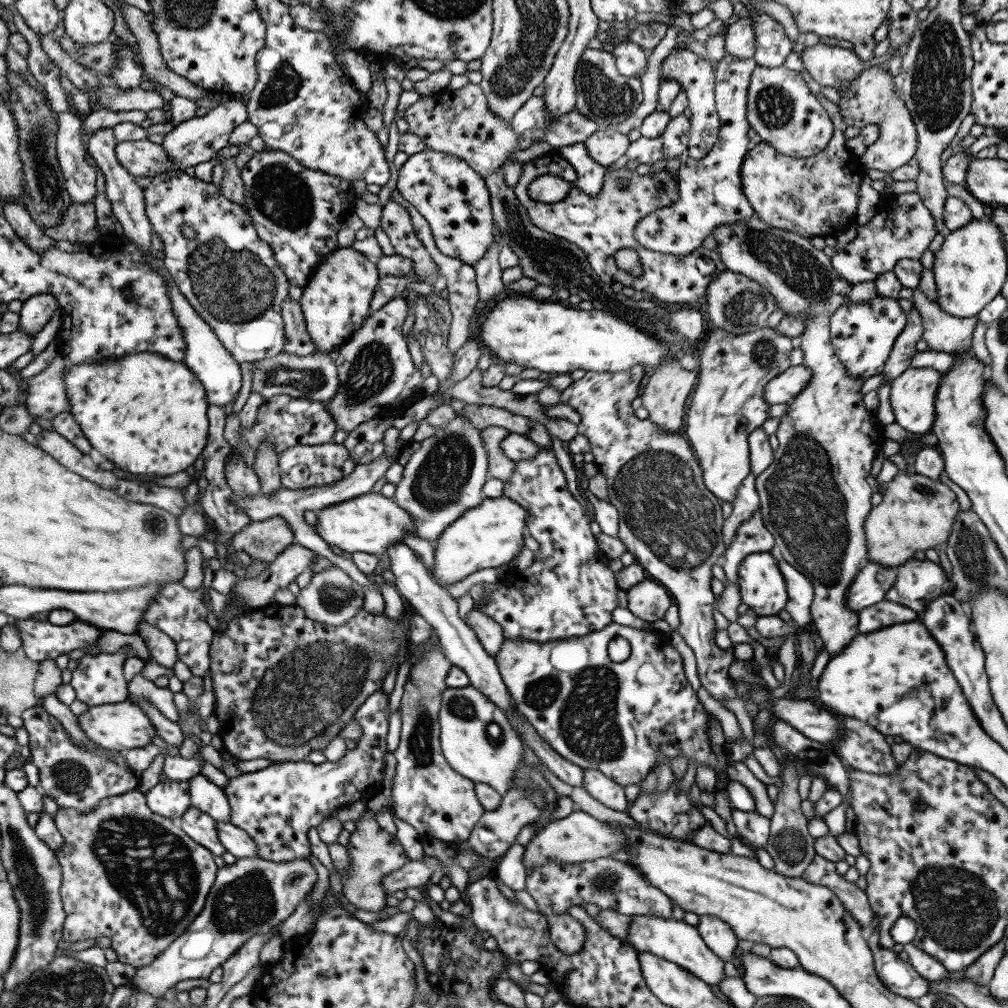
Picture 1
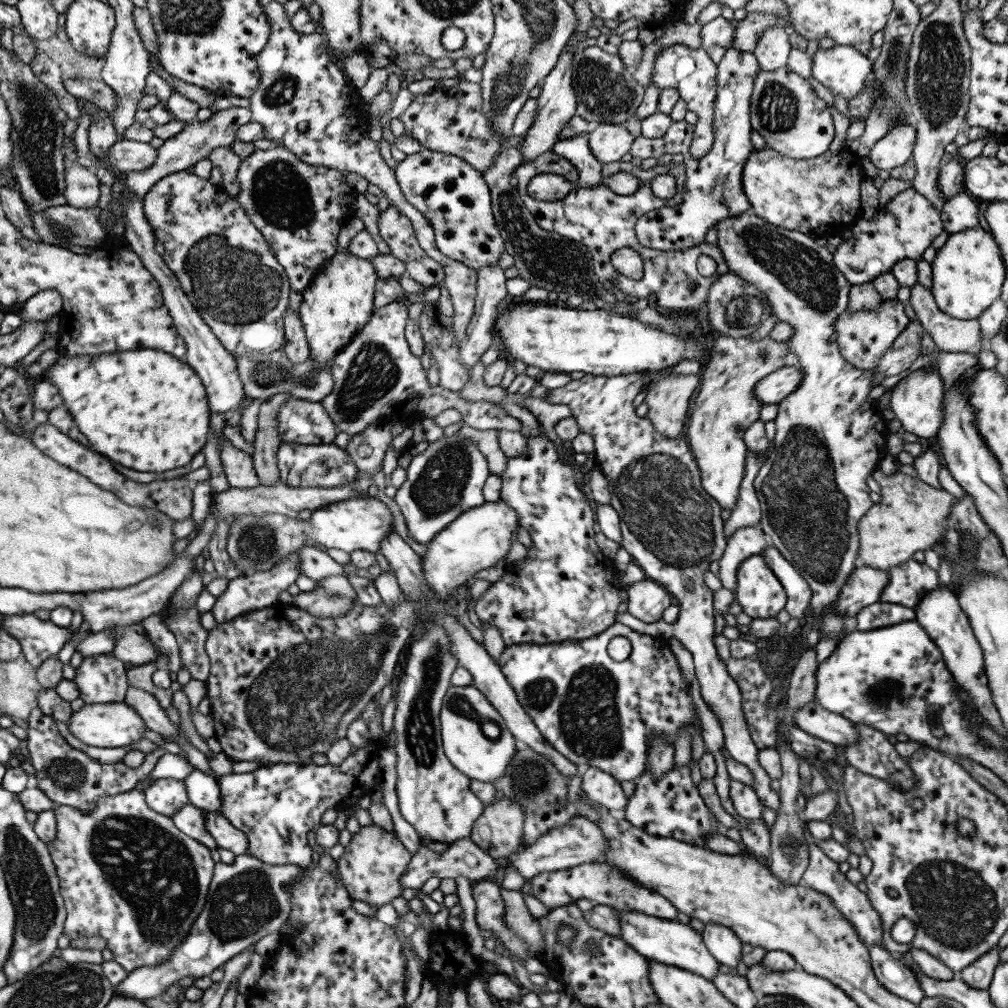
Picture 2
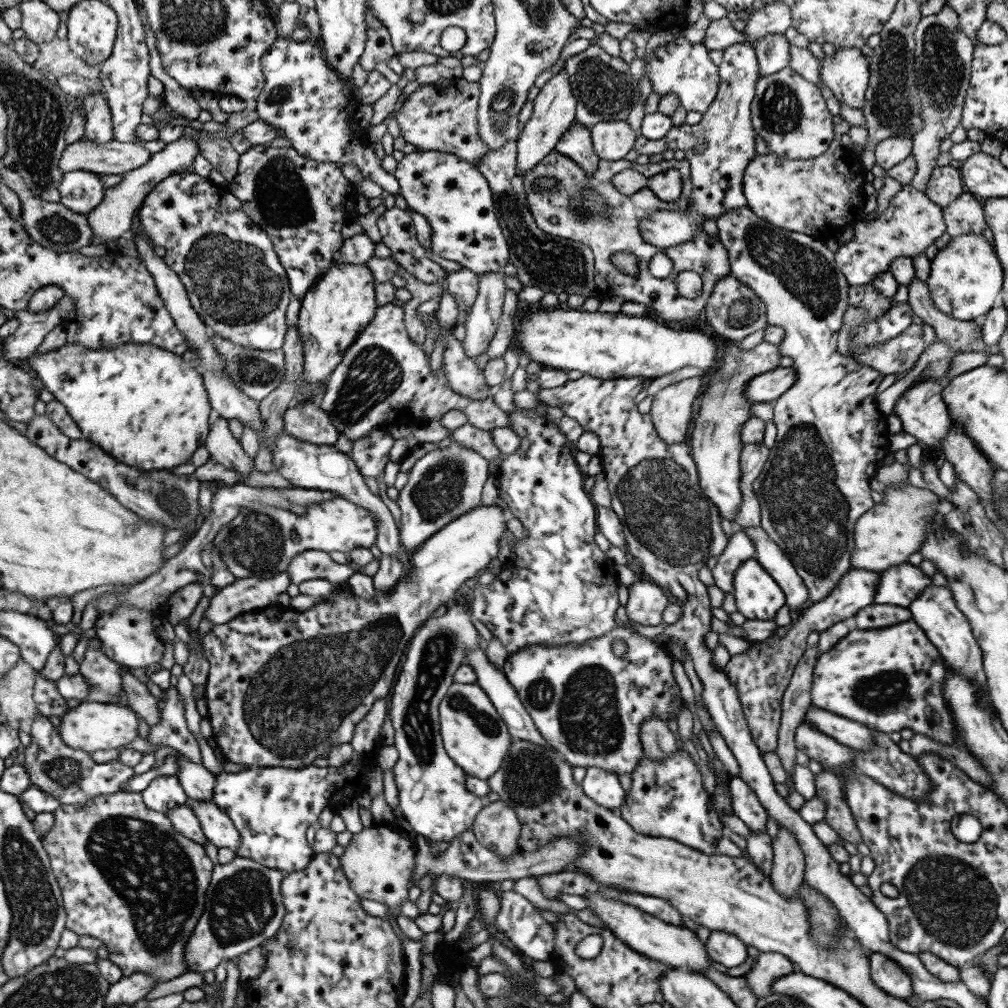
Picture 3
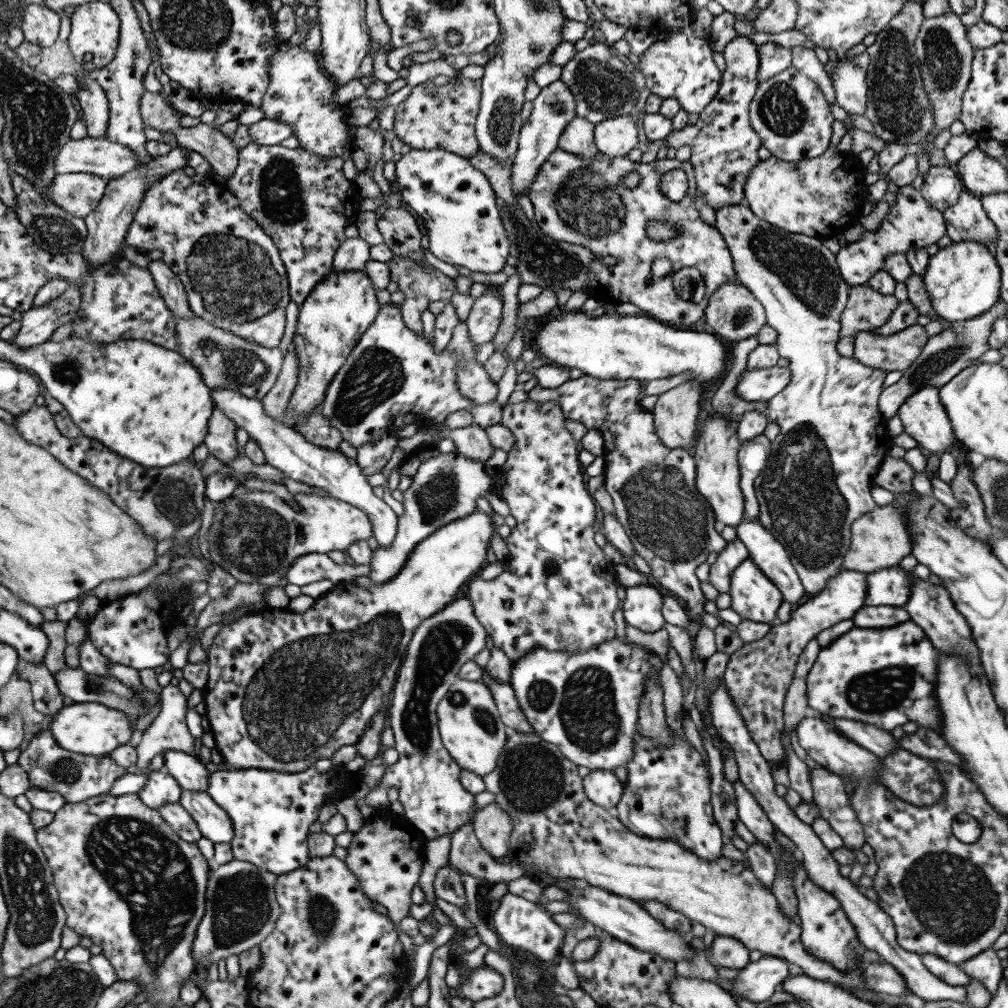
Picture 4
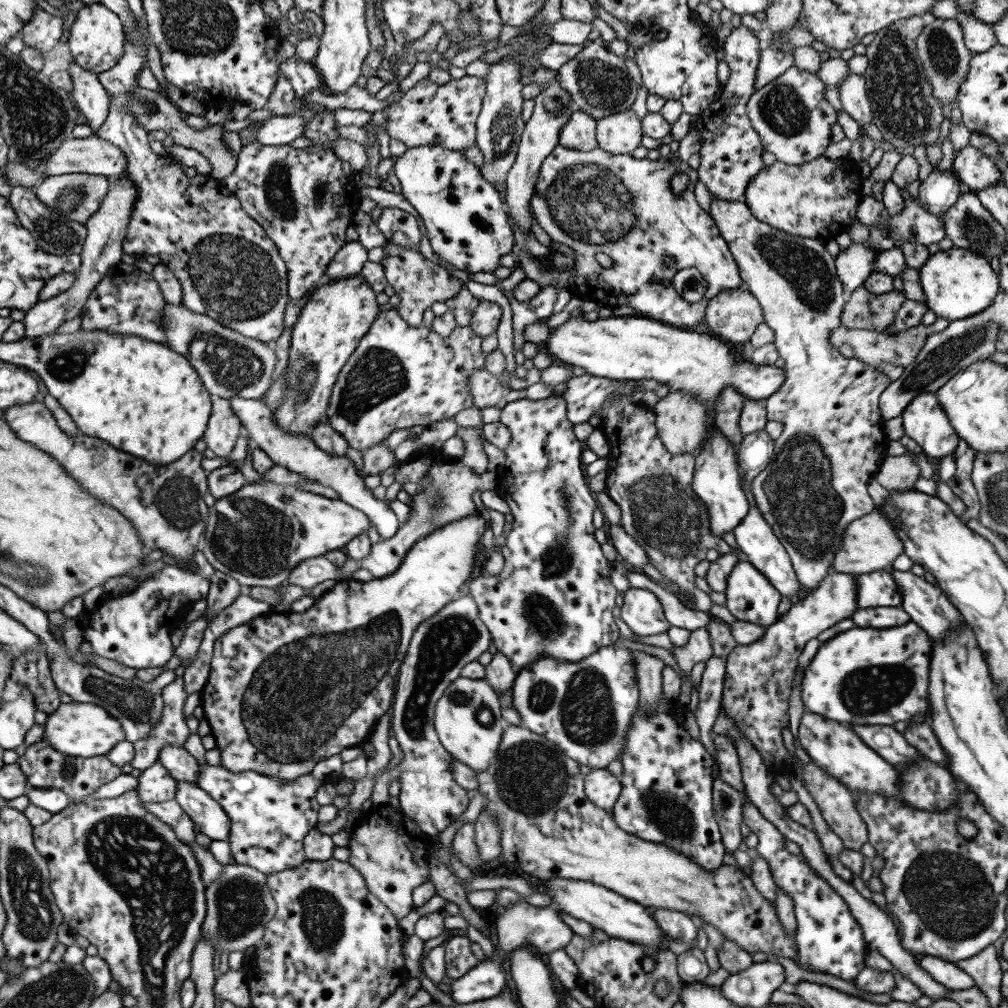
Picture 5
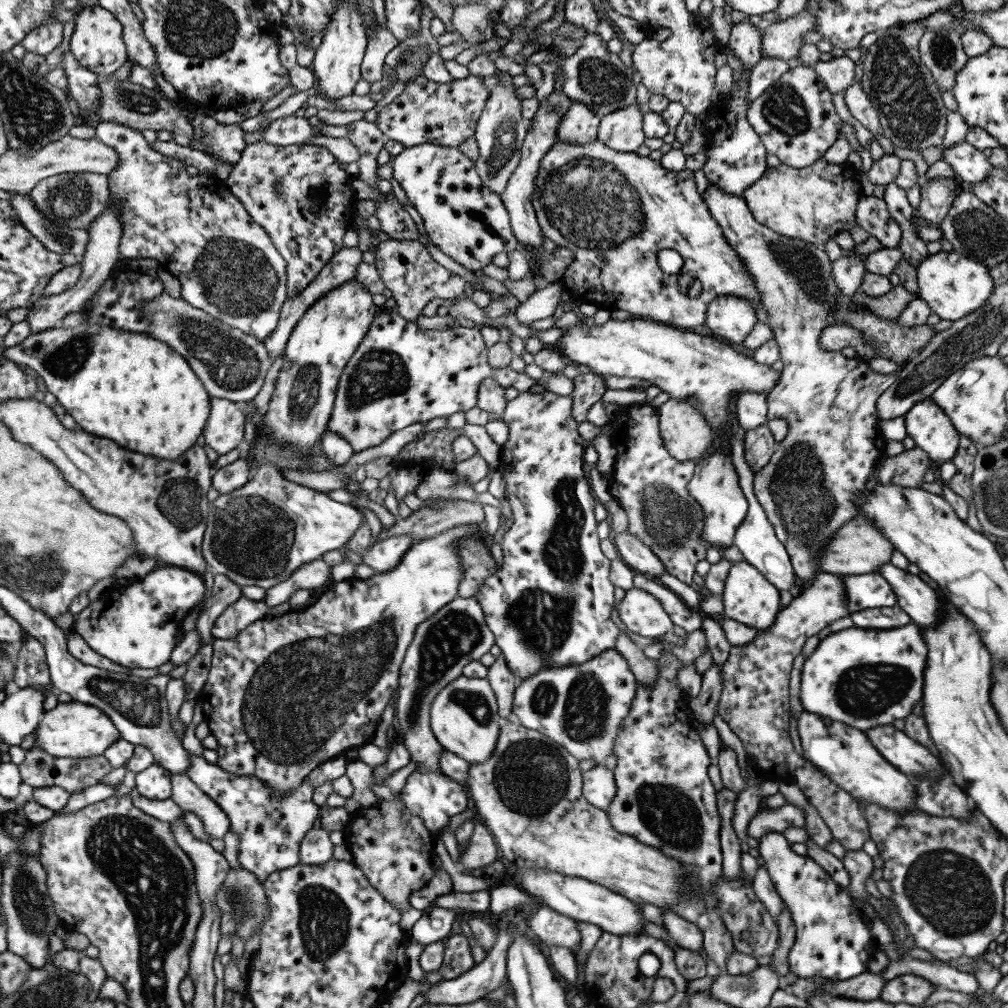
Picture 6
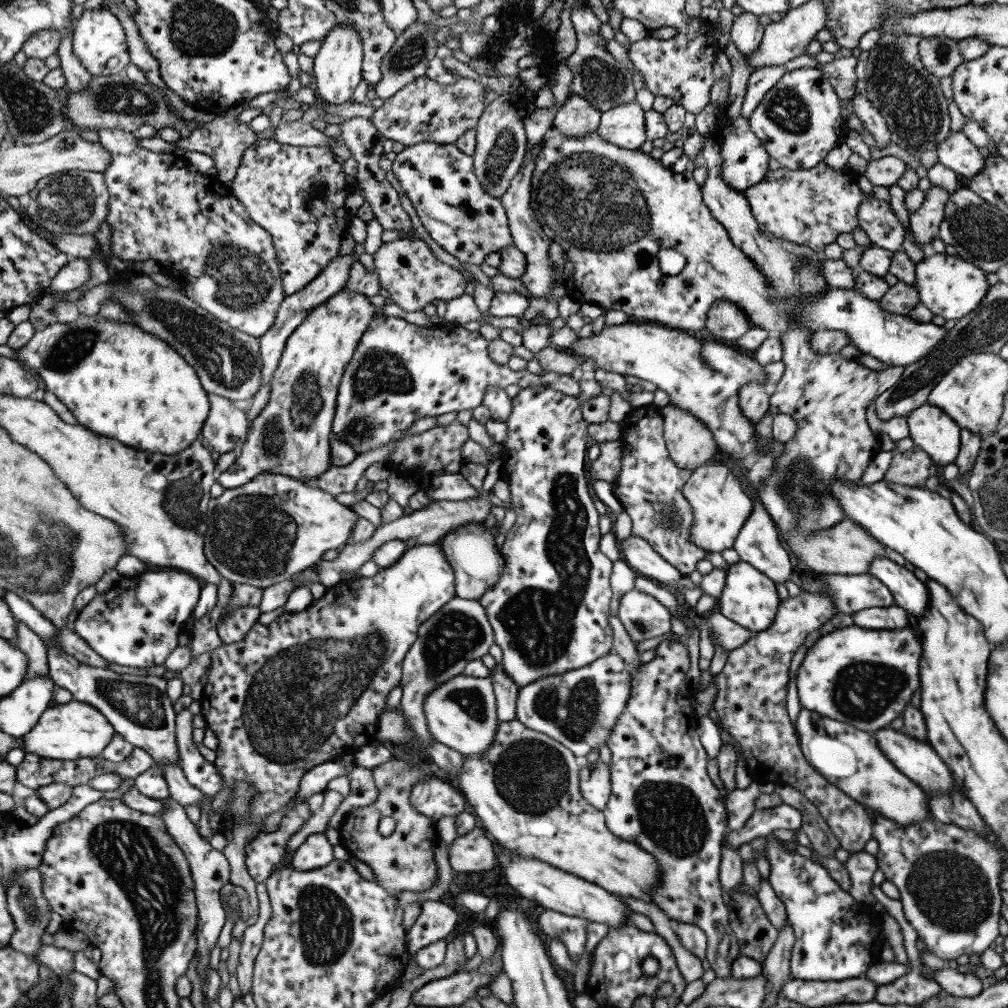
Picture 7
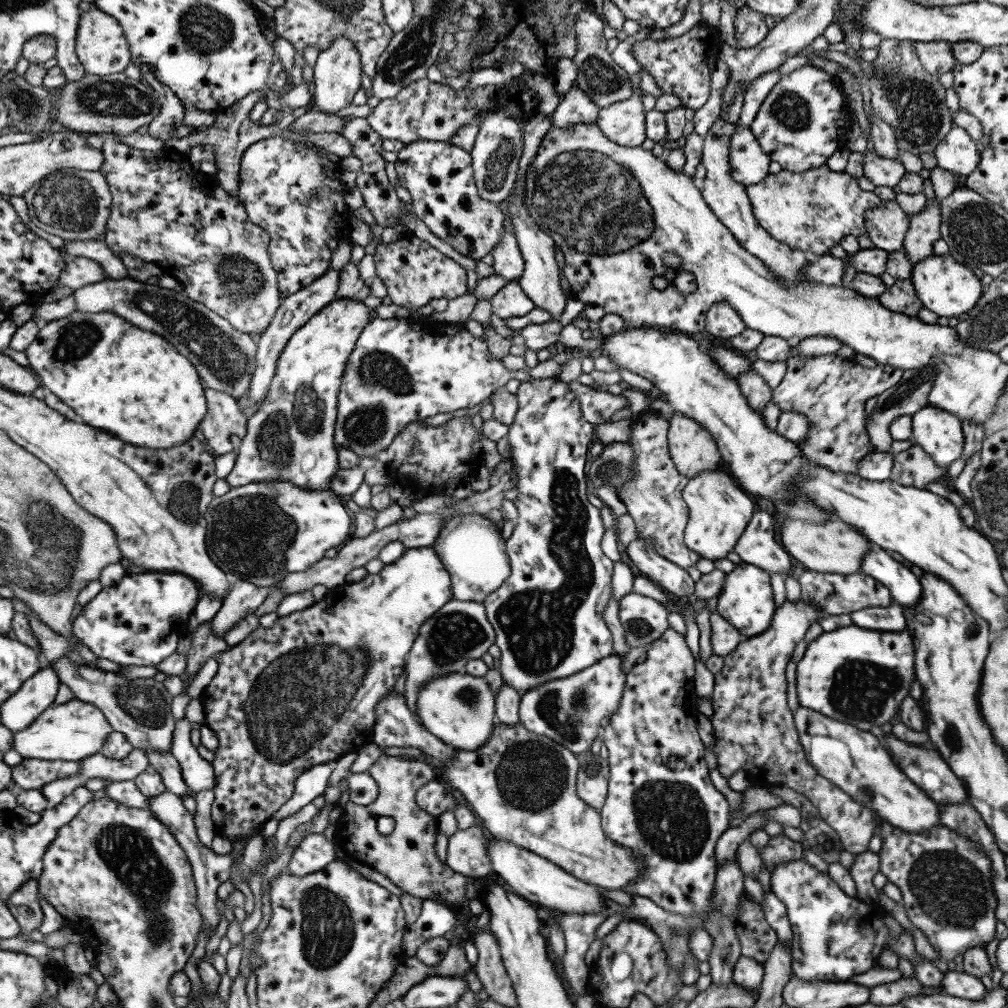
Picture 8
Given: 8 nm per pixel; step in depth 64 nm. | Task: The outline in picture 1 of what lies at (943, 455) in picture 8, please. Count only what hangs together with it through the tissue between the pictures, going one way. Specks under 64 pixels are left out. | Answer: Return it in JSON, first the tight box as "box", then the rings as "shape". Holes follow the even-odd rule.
{"box":[888,367,940,435],"shape":[[[908,367],[899,376],[889,380],[888,400],[892,409],[895,423],[899,424],[907,433],[925,435],[931,433],[931,426],[935,422],[935,394],[940,385],[940,374],[932,368]]]}

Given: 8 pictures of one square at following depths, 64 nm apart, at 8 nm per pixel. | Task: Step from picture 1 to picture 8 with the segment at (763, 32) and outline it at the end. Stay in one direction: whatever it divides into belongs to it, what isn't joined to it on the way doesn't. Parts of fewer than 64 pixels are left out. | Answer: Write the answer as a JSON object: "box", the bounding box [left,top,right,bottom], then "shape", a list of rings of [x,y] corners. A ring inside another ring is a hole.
{"box":[736,70,779,128],"shape":[[[775,70],[753,78],[753,82],[747,86],[747,89],[745,89],[743,93],[739,119],[736,124],[743,126],[743,128],[748,128],[751,122],[753,122],[755,114],[757,114],[759,105],[763,102],[763,99],[767,96],[769,90],[773,88],[773,85],[777,82],[779,77],[777,70]]]}

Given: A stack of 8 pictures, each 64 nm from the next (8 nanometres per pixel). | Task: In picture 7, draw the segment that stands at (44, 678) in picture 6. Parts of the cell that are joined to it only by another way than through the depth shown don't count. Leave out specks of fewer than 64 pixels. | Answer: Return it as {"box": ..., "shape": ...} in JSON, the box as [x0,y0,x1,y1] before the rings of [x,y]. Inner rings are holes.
{"box":[15,621,48,680],"shape":[[[16,621],[15,637],[17,647],[27,655],[27,670],[23,674],[23,680],[48,674],[46,661],[46,648],[43,641],[25,623]]]}

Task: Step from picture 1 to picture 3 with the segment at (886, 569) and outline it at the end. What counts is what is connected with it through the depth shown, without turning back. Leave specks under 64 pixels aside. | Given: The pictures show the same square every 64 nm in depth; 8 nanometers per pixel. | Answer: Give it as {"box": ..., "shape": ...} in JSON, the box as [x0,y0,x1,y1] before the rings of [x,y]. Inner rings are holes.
{"box":[721,569,879,754],"shape":[[[849,569],[841,575],[835,587],[817,603],[807,603],[797,612],[795,623],[776,628],[765,640],[751,642],[749,649],[730,655],[721,669],[729,682],[737,690],[741,710],[746,720],[753,743],[759,753],[776,754],[776,738],[780,725],[780,704],[784,688],[787,686],[793,667],[803,654],[804,643],[811,632],[820,633],[830,625],[851,618],[855,613],[873,602],[873,595],[879,583],[879,573],[863,569]]]}

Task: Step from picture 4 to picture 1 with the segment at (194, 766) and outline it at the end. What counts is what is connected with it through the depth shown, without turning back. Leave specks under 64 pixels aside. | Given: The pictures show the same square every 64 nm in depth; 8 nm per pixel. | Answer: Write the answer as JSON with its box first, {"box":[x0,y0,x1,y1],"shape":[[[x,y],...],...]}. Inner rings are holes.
{"box":[187,773,229,823],"shape":[[[200,773],[187,782],[191,805],[207,814],[214,822],[228,823],[229,806],[222,790]]]}

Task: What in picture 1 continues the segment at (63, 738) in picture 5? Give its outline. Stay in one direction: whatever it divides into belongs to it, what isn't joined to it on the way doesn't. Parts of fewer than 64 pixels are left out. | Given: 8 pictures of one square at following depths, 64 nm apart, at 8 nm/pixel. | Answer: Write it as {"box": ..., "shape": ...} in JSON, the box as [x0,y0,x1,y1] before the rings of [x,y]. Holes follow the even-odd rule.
{"box":[76,699,157,752],"shape":[[[128,699],[87,707],[87,711],[76,718],[81,732],[85,732],[85,738],[101,749],[123,752],[125,749],[141,748],[151,744],[151,739],[157,735],[145,712],[141,712],[141,708]]]}

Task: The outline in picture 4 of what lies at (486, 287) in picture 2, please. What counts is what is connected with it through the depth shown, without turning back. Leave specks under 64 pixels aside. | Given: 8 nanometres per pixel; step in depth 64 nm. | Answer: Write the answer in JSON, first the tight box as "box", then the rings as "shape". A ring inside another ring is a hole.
{"box":[463,293,502,348],"shape":[[[488,293],[474,299],[469,316],[463,323],[476,348],[492,340],[498,332],[501,318],[502,302],[497,297]]]}

